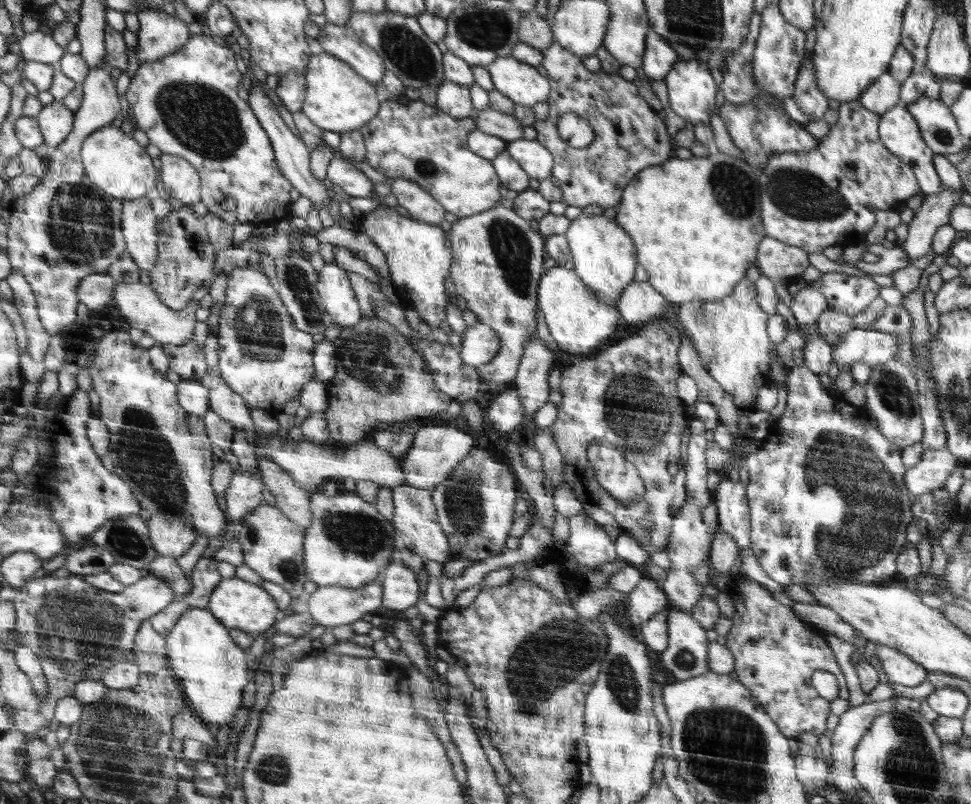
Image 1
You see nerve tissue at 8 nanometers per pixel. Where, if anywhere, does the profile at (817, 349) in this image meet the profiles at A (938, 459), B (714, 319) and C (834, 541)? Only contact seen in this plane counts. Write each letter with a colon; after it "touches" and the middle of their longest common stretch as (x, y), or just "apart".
A: apart
B: apart
C: touches (810, 369)

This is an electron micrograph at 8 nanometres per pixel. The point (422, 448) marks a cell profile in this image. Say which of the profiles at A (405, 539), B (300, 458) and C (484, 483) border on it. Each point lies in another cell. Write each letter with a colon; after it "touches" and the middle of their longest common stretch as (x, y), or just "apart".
A: touches (417, 487)
B: touches (402, 470)
C: touches (451, 470)

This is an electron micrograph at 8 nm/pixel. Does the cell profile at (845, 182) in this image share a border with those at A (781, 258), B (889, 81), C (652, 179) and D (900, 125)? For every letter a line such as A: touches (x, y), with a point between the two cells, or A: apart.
A: touches (787, 243)
B: touches (867, 109)
C: touches (761, 203)
D: touches (895, 154)

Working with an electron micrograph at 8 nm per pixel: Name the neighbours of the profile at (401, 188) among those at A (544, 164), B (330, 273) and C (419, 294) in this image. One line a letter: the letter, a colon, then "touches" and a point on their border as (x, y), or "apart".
A: apart
B: apart
C: touches (422, 220)

